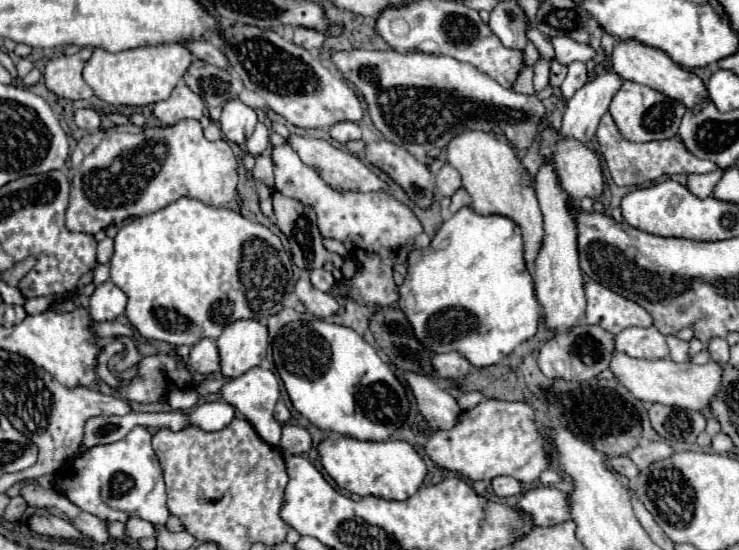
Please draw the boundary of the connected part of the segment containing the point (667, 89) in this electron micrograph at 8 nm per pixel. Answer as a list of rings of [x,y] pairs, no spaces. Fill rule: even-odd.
[[[624,39],[620,41],[612,55],[610,55],[610,63],[612,63],[612,69],[626,81],[634,81],[634,83],[640,83],[640,85],[648,85],[660,93],[664,93],[666,97],[672,97],[672,99],[678,99],[680,103],[684,103],[686,107],[694,107],[694,109],[700,109],[708,97],[706,93],[706,87],[702,83],[702,79],[698,75],[694,75],[692,71],[684,71],[680,65],[676,65],[662,49],[656,49],[656,47],[650,47],[650,45],[644,45],[636,39]]]

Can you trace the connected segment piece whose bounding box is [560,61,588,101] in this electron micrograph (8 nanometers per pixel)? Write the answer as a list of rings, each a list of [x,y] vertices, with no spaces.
[[[574,61],[568,65],[568,75],[564,79],[564,83],[560,85],[562,97],[568,101],[578,89],[582,89],[582,85],[586,85],[588,77],[586,77],[586,63]]]

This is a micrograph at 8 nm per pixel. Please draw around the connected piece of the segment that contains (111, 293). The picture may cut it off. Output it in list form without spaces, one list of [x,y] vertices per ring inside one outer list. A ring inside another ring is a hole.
[[[106,281],[96,287],[90,297],[90,313],[94,321],[112,321],[120,317],[126,309],[128,297],[122,289],[118,289],[112,281]]]

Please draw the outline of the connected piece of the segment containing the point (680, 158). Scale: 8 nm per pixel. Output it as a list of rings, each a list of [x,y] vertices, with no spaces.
[[[606,113],[598,125],[596,131],[598,143],[600,143],[600,151],[606,157],[606,165],[612,173],[612,179],[616,185],[642,185],[646,181],[658,179],[662,175],[674,175],[674,173],[708,173],[714,171],[716,165],[712,161],[706,159],[696,159],[694,155],[690,155],[686,151],[686,147],[682,145],[682,141],[678,139],[664,139],[664,141],[648,141],[648,143],[634,143],[634,141],[626,141],[620,133],[618,127],[614,123],[614,119],[610,117],[610,113]]]

